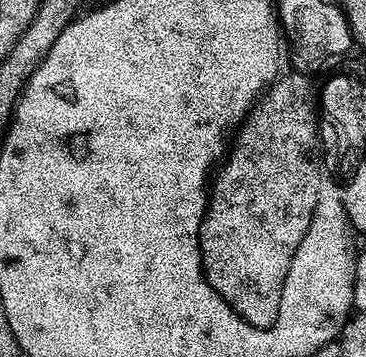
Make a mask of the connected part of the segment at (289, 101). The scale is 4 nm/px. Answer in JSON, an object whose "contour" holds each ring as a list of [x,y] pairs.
{"contour":[[[283,73],[262,91],[246,115],[246,121],[233,135],[232,145],[209,183],[206,214],[196,226],[196,249],[208,284],[243,320],[258,330],[267,330],[274,325],[292,256],[296,256],[296,248],[300,248],[300,240],[304,240],[304,232],[308,232],[308,224],[312,224],[320,197],[316,90],[310,87],[305,73],[291,73]]]}

